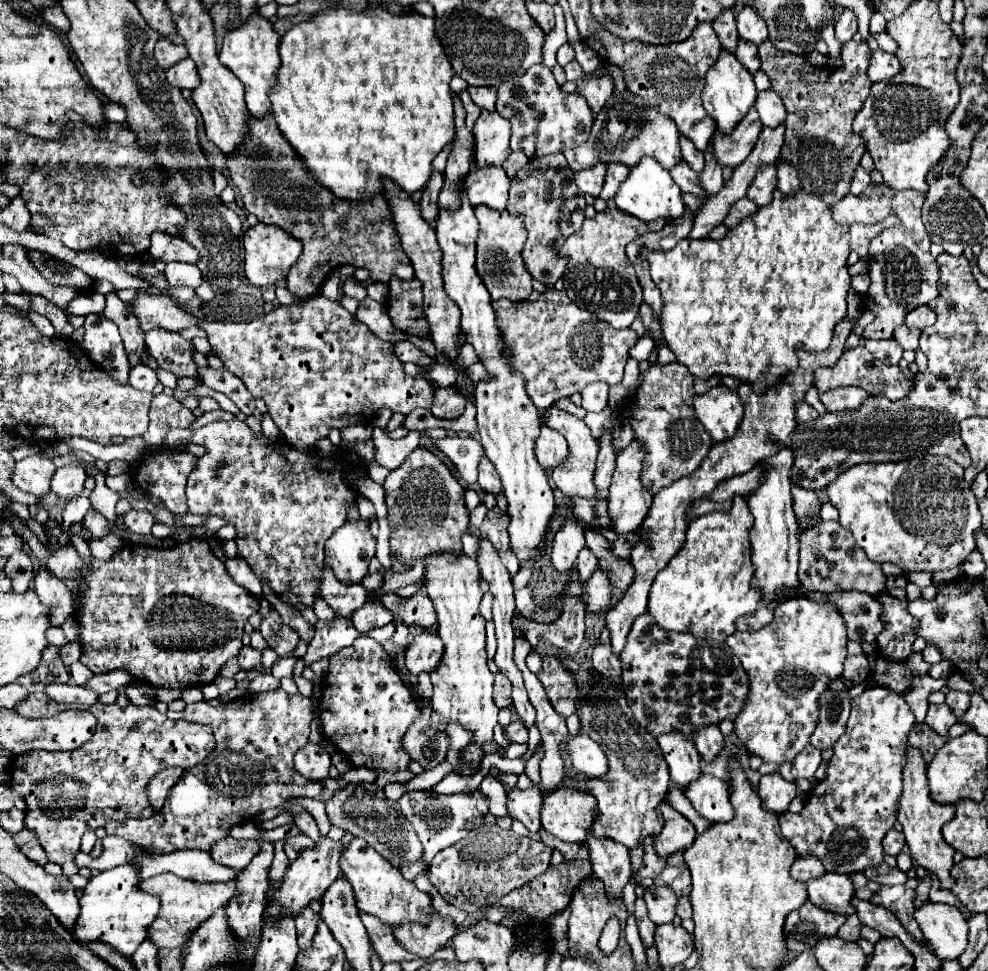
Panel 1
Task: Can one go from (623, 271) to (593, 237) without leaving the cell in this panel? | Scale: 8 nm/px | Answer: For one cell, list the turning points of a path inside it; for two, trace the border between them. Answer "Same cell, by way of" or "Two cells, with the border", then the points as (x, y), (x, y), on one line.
Same cell, by way of (604, 255)

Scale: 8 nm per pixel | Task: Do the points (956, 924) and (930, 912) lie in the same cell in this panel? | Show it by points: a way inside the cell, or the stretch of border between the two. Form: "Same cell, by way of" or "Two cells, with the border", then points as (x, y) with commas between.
Same cell, by way of (943, 916)

